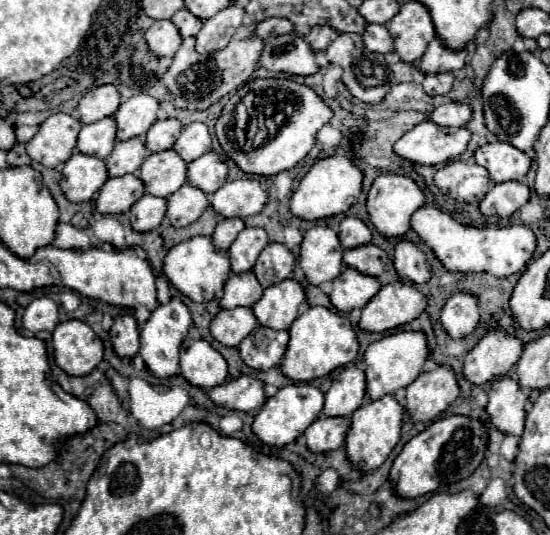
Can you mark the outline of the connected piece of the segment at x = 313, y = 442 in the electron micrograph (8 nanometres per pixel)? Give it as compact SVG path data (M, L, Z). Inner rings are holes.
M324 416L306 428L304 438L312 452L330 452L344 444L352 420L344 416Z

